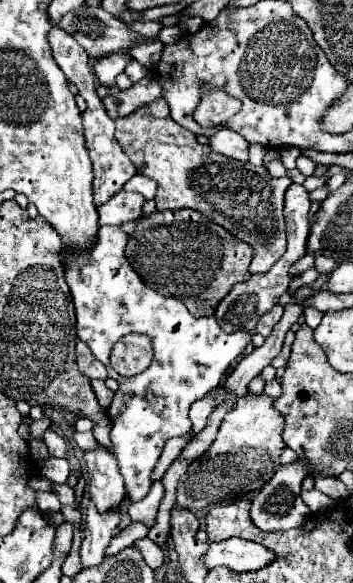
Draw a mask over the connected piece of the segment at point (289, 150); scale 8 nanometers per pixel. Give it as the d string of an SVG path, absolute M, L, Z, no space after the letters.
M287 147L281 150L282 163L287 170L296 167L296 160L301 155L301 151L294 147Z

